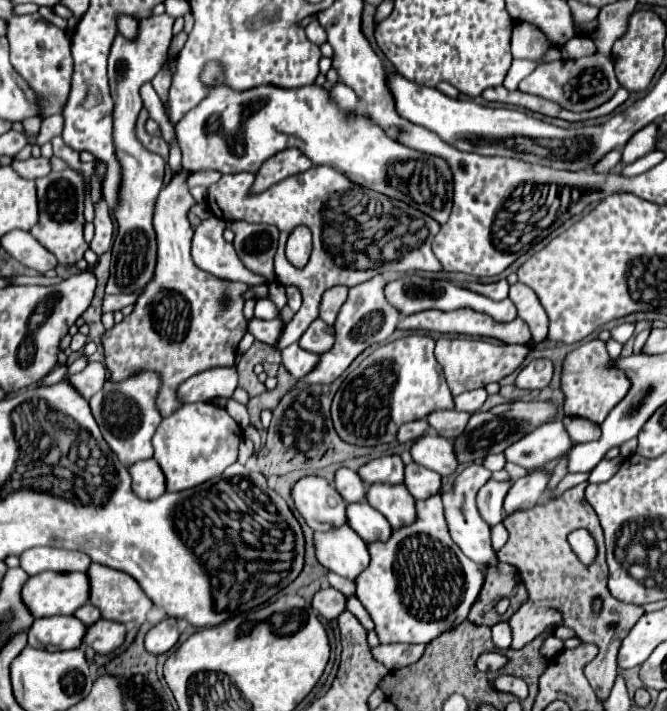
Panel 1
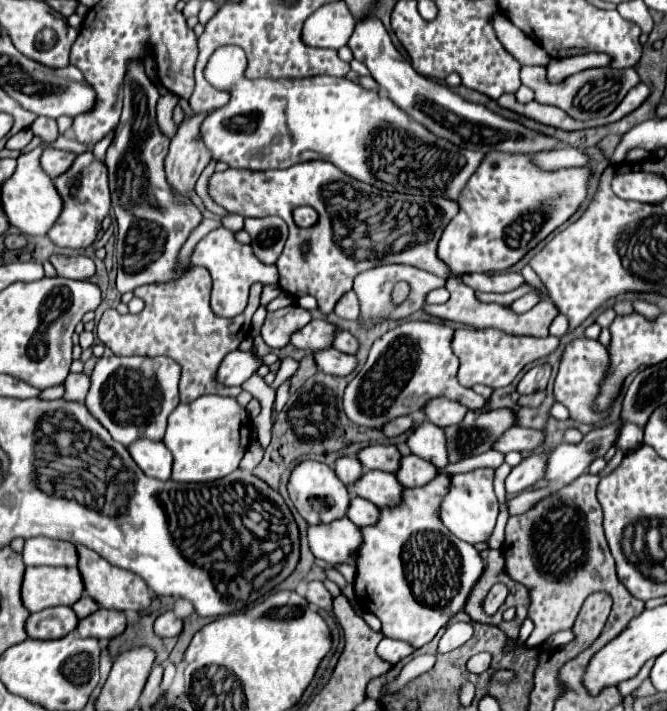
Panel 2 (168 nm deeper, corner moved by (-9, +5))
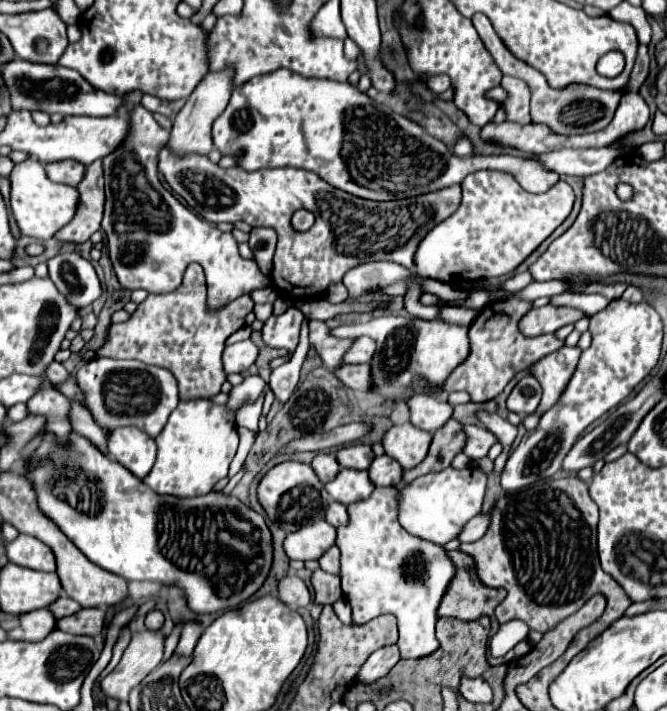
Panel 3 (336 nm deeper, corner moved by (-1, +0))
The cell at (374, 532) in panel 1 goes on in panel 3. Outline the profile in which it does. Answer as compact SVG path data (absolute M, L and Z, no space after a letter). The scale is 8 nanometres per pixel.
M329 503L329 509L325 511L325 521L329 521L333 527L347 523L347 509L341 503Z

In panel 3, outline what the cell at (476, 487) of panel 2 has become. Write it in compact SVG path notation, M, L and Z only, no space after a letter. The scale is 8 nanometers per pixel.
M475 465L465 469L443 469L441 473L429 473L423 477L413 479L409 485L403 485L399 489L399 501L397 501L397 519L407 533L413 533L415 537L421 537L425 541L433 541L437 545L443 545L451 539L455 539L461 531L461 527L475 515L479 515L485 495L485 483L487 475L481 473Z

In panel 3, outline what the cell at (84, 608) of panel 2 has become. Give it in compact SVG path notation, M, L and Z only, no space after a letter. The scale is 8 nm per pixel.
M65 593L61 597L57 597L57 601L53 601L53 605L49 605L49 611L61 619L61 617L69 617L73 613L77 613L81 609L81 605L77 605L77 601L69 599Z

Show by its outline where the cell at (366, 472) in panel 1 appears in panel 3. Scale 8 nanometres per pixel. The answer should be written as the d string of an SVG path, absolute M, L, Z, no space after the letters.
M353 443L337 451L337 463L339 467L351 467L351 469L367 469L371 465L373 451L367 443Z

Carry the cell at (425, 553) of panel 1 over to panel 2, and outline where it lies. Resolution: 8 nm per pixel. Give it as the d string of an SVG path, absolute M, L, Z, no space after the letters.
M439 474L421 488L405 488L401 506L383 508L375 526L361 528L363 544L353 584L357 600L383 622L383 636L401 638L413 648L431 642L439 628L465 608L473 584L485 570L479 550L453 536L437 516L449 484L451 478Z

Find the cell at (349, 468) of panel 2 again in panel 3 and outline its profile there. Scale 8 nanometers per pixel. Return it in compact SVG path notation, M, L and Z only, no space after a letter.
M317 453L315 459L311 461L311 467L317 473L317 477L321 479L321 483L331 481L339 473L339 463L335 461L335 455L331 453Z

